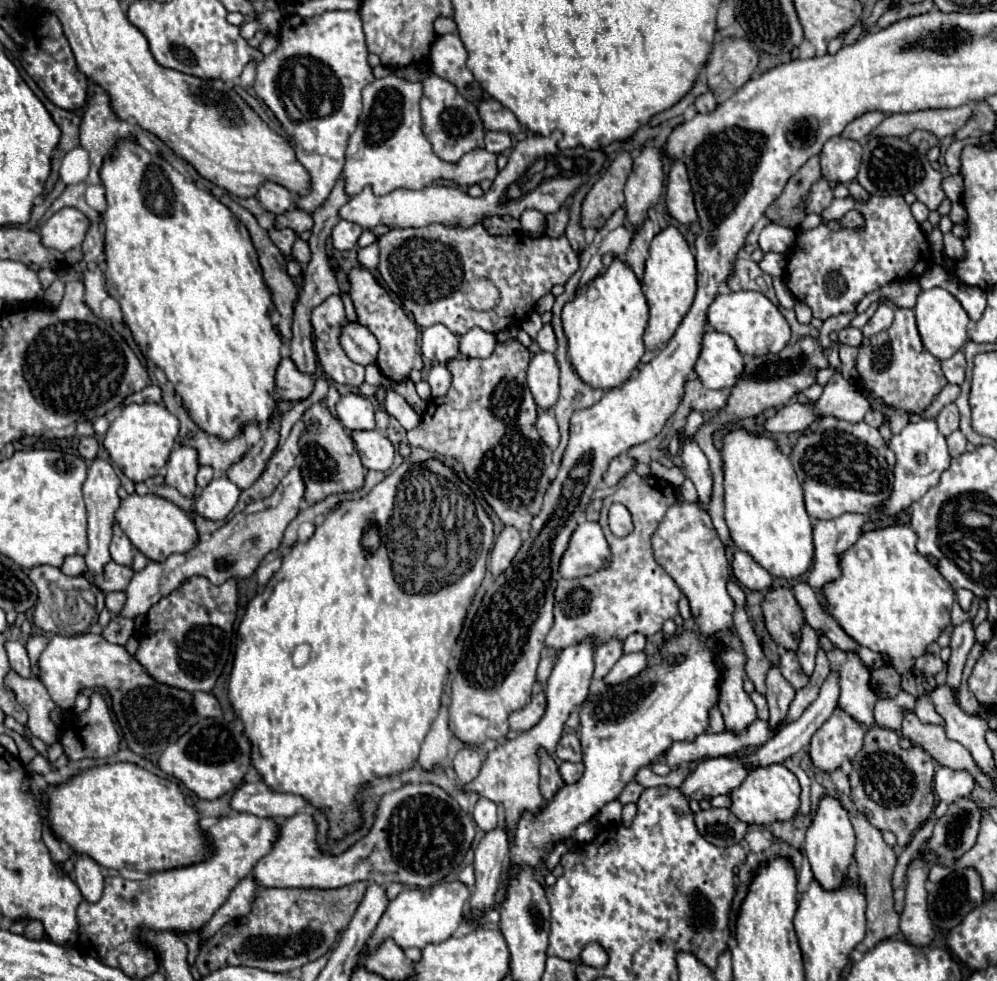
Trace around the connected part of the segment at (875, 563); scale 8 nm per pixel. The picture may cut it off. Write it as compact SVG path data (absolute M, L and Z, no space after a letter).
M888 526L862 534L858 542L842 554L840 560L842 576L826 584L824 594L830 606L830 614L840 622L844 632L854 638L860 646L866 646L874 652L884 652L892 658L892 666L904 674L914 668L916 658L920 658L926 648L936 642L940 632L950 624L950 610L956 600L954 588L940 576L936 560L930 556L920 556L916 550L916 532L910 526Z

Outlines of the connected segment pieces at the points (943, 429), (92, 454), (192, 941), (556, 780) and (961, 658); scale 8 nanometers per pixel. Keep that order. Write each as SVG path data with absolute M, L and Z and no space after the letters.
M948 404L948 406L944 406L942 412L936 416L936 424L938 424L940 434L944 434L944 436L948 436L948 434L952 434L954 430L958 430L960 416L958 416L958 408L956 408L956 404Z
M94 436L90 438L82 438L80 440L80 446L78 446L78 452L84 460L94 460L96 458L96 452L98 452L98 442Z
M180 934L180 938L182 938L184 944L188 946L188 962L194 964L194 958L198 956L198 946L200 946L198 934Z
M540 748L538 760L540 760L540 794L546 800L552 800L552 796L564 782L560 778L560 772L558 772L558 766L556 766L556 760L552 754L548 754Z
M972 620L954 626L952 634L950 634L950 662L948 662L948 680L946 686L956 694L958 686L960 686L960 678L962 678L962 668L966 664L966 656L972 650L976 638L974 638L974 624Z

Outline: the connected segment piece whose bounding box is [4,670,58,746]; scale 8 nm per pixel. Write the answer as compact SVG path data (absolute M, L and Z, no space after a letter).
M8 672L4 684L16 694L20 706L28 712L28 726L34 736L44 740L44 744L54 744L58 740L58 728L50 720L50 712L56 708L44 684L36 678L22 678L16 672Z

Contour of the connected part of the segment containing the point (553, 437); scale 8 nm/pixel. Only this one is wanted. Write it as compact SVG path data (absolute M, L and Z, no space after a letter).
M552 410L540 412L538 422L536 422L536 428L538 428L540 438L546 442L546 446L548 446L550 450L554 450L554 448L558 446L558 442L560 442L560 432L558 432L558 424L556 424L556 420L554 420Z

